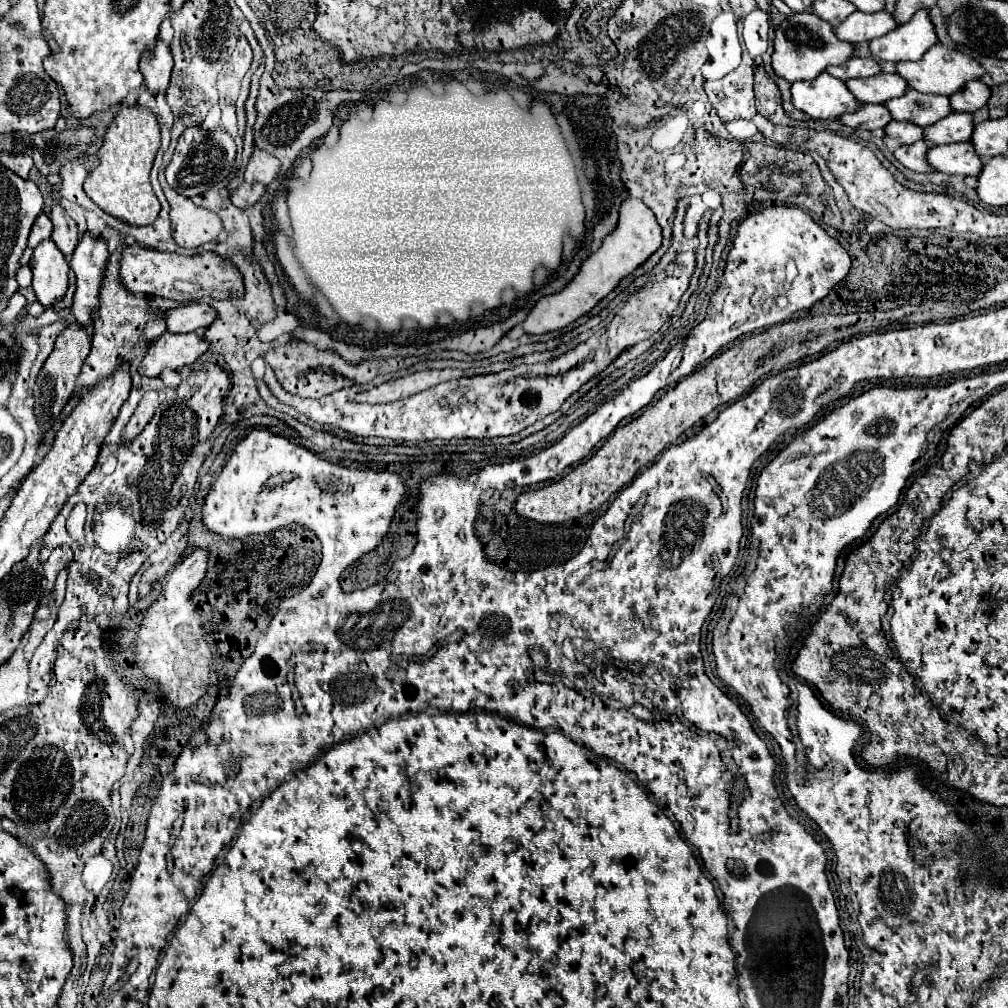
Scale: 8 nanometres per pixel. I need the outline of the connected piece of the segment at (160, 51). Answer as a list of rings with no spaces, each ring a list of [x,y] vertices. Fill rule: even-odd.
[[[158,40],[156,48],[140,60],[140,72],[144,76],[146,88],[156,96],[160,92],[166,92],[170,86],[170,74],[172,74],[172,54],[162,40]]]

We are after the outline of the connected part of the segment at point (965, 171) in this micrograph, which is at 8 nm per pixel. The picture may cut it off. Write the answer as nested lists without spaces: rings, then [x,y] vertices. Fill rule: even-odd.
[[[972,142],[960,144],[944,144],[928,150],[928,162],[944,174],[962,174],[962,176],[978,176],[982,168],[982,160],[972,152]]]

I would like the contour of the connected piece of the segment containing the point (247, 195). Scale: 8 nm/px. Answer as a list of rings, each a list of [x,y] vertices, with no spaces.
[[[261,183],[242,184],[232,192],[232,204],[238,208],[248,208],[257,203],[265,193],[265,185]]]

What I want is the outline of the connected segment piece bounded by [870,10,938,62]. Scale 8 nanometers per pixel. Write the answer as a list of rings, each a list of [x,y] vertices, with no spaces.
[[[920,10],[920,12],[916,12],[916,16],[910,22],[900,24],[890,34],[872,40],[870,48],[872,48],[874,56],[880,60],[916,62],[934,44],[938,44],[938,36],[936,36],[934,24],[930,20],[930,14],[928,14],[928,10]]]

